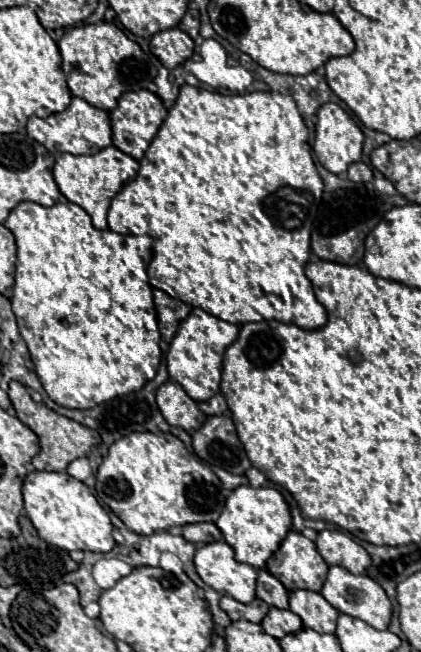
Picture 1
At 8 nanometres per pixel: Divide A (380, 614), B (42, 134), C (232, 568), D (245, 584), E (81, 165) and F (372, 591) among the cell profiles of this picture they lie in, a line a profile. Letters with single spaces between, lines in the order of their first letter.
A F
B
C D
E

